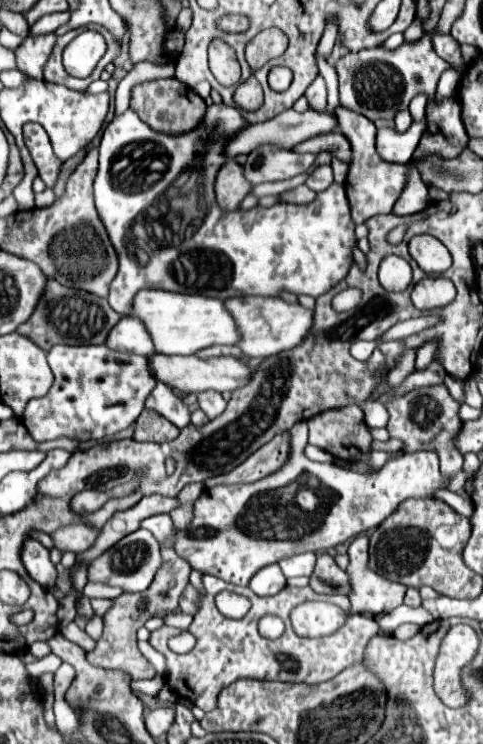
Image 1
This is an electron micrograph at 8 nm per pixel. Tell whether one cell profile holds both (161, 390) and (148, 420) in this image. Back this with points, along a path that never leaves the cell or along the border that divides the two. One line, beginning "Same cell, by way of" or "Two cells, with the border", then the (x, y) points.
Two cells, with the border (145, 408), (152, 409), (153, 411), (159, 413), (159, 415), (164, 415), (171, 423), (173, 423), (173, 425), (176, 425), (180, 430)

